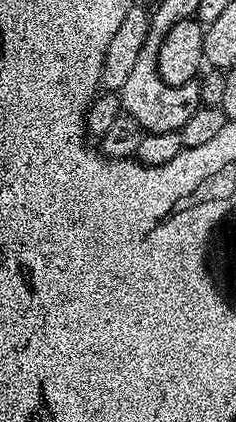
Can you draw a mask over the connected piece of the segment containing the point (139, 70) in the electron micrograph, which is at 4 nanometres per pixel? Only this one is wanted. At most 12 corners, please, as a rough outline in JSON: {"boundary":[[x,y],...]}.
{"boundary":[[147,34],[121,90],[147,133],[180,131],[201,106],[199,84],[165,85]]}

